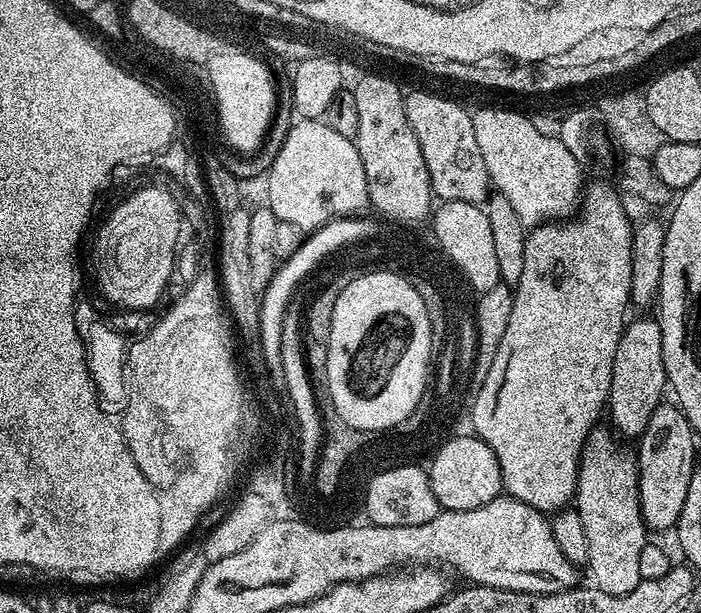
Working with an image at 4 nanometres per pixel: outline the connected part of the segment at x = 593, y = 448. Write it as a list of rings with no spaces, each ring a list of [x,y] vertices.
[[[605,428],[593,430],[580,452],[574,509],[581,516],[589,542],[586,570],[592,575],[591,583],[611,596],[625,596],[640,585],[638,561],[646,542],[646,529],[640,509],[635,455],[628,453],[619,444],[621,441]]]

